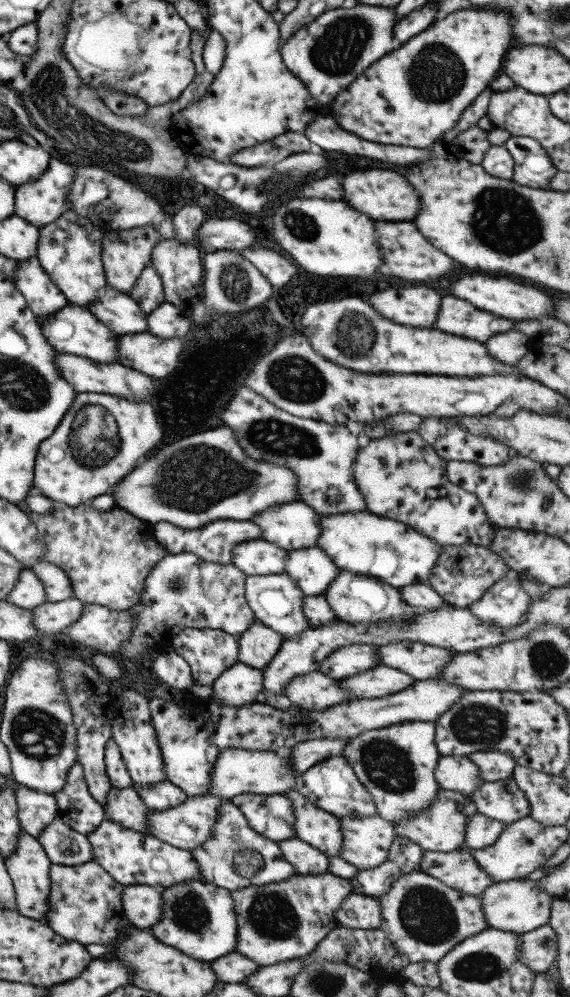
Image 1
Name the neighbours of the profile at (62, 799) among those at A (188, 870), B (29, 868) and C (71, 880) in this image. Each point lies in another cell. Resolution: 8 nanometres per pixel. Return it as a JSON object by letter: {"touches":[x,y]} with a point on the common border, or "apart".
{"A":{"touches":[94,828]},"B":"apart","C":"apart"}

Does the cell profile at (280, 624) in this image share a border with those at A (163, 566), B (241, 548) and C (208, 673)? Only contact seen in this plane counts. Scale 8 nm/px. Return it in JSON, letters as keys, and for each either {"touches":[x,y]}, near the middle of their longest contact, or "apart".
{"A":{"touches":[245,599]},"B":{"touches":[264,574]},"C":"apart"}

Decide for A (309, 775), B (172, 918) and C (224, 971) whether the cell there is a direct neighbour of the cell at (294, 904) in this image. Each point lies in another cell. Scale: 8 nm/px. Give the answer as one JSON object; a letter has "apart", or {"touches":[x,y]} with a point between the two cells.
{"A":"apart","B":{"touches":[234,919]},"C":{"touches":[247,958]}}

